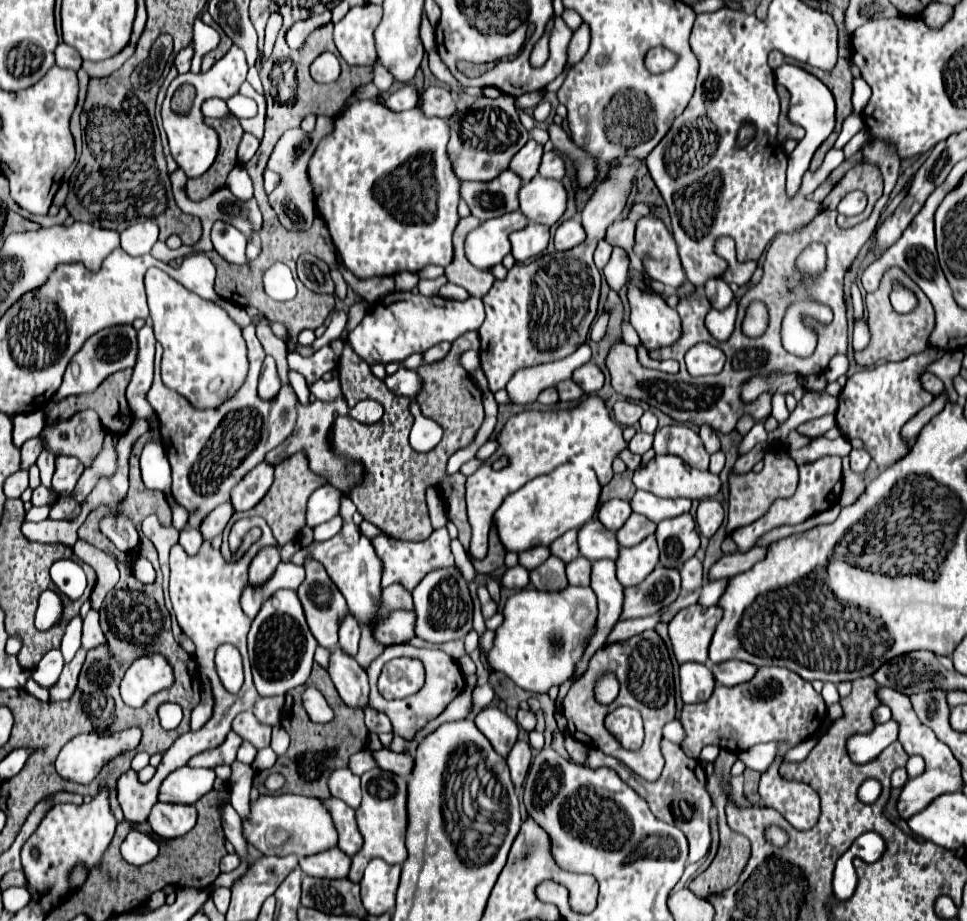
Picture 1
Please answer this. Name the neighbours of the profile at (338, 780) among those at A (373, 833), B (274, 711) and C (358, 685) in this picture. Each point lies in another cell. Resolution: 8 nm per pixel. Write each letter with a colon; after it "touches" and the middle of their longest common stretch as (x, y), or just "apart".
A: touches (361, 792)
B: apart
C: apart

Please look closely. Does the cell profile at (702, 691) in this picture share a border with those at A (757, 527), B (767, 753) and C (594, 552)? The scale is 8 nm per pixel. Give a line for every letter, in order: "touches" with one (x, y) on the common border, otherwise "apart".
A: apart
B: apart
C: apart

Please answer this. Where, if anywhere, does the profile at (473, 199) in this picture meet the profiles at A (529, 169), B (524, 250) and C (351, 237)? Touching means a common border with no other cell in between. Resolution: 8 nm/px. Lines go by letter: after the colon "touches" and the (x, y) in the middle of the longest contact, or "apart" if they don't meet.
A: touches (517, 175)
B: apart
C: touches (460, 190)

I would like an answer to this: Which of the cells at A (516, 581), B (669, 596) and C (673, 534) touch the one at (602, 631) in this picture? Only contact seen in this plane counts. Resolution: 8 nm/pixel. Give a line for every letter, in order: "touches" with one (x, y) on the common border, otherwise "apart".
A: apart
B: touches (622, 604)
C: apart

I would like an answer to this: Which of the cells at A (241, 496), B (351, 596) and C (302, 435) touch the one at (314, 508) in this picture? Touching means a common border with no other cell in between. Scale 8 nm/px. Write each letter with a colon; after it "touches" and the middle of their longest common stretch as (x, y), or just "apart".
A: apart
B: touches (340, 504)
C: touches (336, 487)

